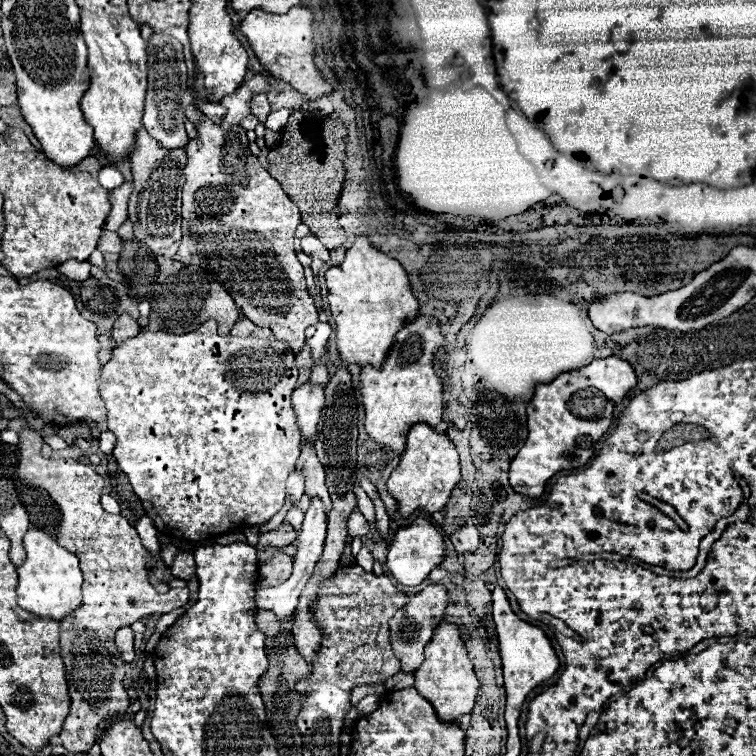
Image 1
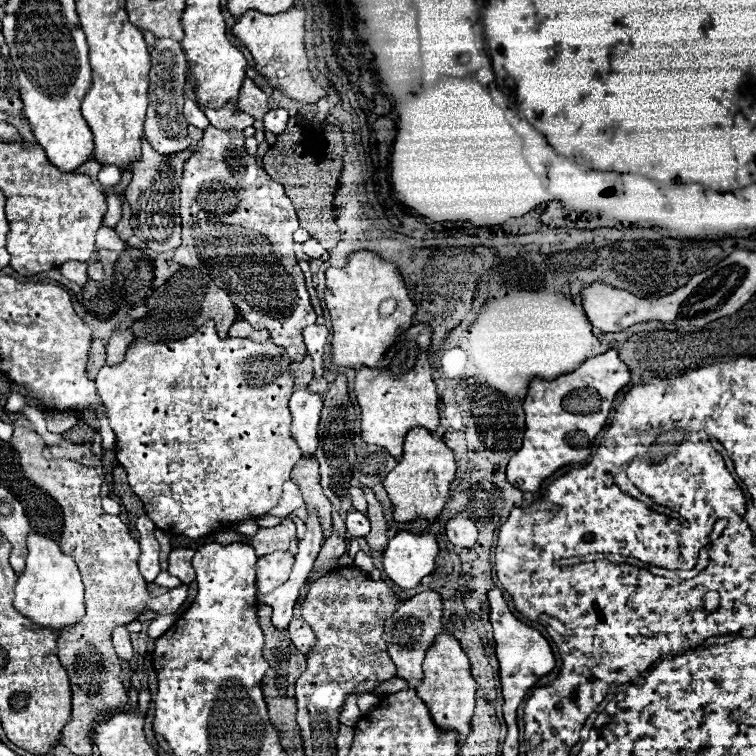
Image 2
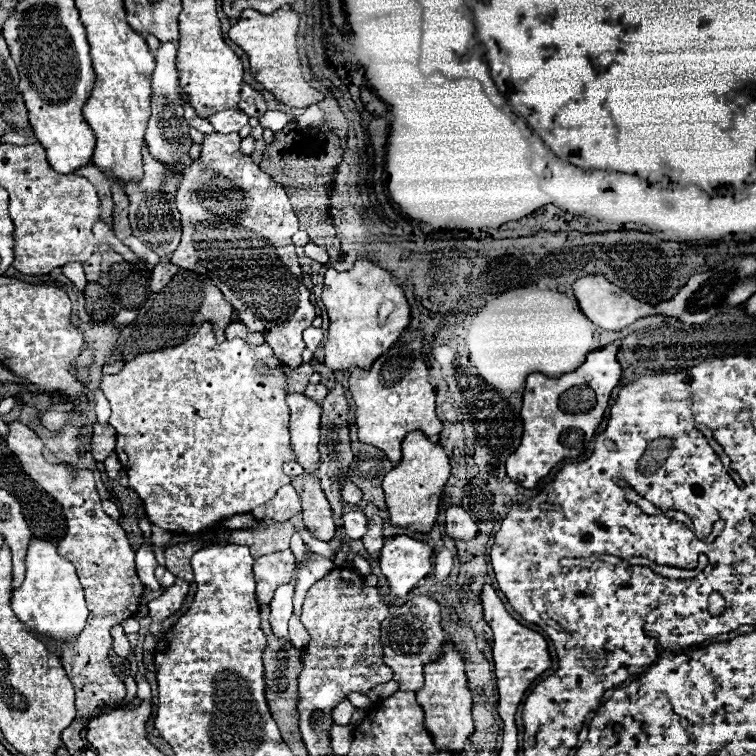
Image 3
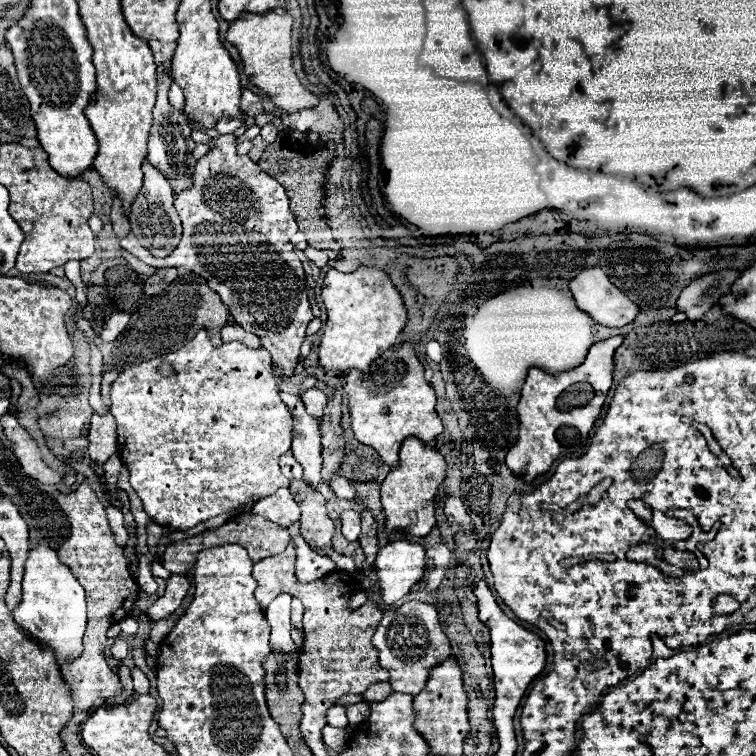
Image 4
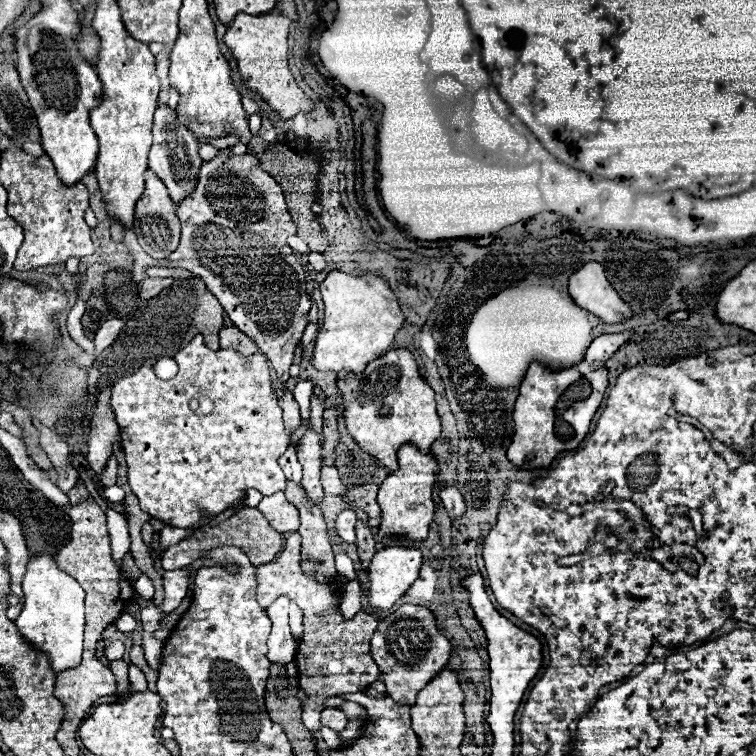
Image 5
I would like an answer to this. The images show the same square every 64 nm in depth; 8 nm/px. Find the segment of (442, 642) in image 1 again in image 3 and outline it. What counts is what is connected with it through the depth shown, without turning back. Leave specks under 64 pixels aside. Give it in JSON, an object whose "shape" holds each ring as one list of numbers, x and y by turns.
{"shape":[[446,642,444,658,426,664,424,672,426,672,426,684,416,692,416,702,424,708,424,728,432,736,438,750,450,750,454,754,460,754,464,742,474,732,472,694,468,690,468,682,464,674,464,660,460,652,456,652,454,646]]}

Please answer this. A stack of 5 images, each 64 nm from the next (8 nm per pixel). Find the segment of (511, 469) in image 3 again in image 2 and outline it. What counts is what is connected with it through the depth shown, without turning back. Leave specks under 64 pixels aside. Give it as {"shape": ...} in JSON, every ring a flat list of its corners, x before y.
{"shape":[[614,348,588,358,578,370,556,380,532,378,524,400,524,442,508,462,508,482,522,492,538,492,542,478,548,478,564,464,586,460,592,452,592,440,606,424,614,396,628,382,630,372,626,370,624,362,618,358,618,350]]}

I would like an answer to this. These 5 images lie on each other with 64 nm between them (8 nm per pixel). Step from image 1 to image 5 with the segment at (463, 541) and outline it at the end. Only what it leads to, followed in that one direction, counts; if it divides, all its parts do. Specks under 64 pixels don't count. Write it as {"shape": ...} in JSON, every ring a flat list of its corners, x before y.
{"shape":[[452,484,452,486,442,488,442,490,440,490,440,498,442,498,444,508,448,510,450,518,460,518,460,516,464,514,466,504,464,504,464,500,462,500,462,494,460,494,458,486]]}

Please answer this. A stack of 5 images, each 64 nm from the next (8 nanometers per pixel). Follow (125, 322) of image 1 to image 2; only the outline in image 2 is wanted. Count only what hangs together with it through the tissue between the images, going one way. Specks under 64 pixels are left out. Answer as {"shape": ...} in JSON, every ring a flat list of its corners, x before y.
{"shape":[[122,330,122,332,114,332,112,338,110,338,110,344,106,348,106,364,118,364,124,360,124,354,126,354,126,346,128,342,132,342,132,332,128,330]]}

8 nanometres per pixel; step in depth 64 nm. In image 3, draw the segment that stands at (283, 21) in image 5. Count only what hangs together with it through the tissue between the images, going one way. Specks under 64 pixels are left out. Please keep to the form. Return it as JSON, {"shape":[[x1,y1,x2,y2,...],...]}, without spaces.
{"shape":[[280,8,272,14,244,10,238,22,228,30,228,38,246,52,256,82,260,82,268,92,272,92,278,102,288,104,290,108,306,108,310,104,318,104,324,98,324,94,320,94,316,88,310,88,302,78,296,50,298,22,298,14,288,8]]}

